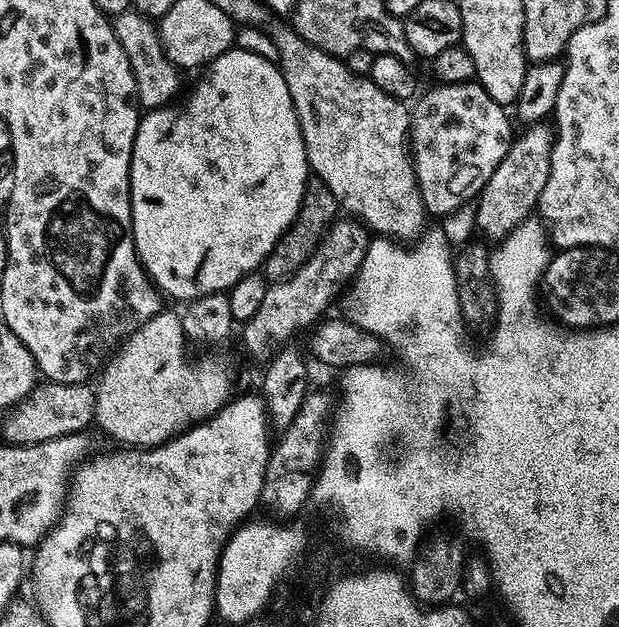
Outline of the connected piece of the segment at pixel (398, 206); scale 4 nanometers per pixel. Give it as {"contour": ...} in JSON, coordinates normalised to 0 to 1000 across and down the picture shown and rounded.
{"contour":[[[464,46],[444,62],[444,75],[449,78],[451,91],[447,105],[457,115],[460,123],[460,136],[467,136],[467,155],[477,169],[480,180],[480,193],[486,206],[486,219],[493,225],[493,244],[496,246],[498,268],[507,276],[511,284],[525,289],[525,295],[532,297],[532,305],[544,316],[549,332],[575,351],[586,356],[595,367],[616,378],[630,378],[651,388],[664,388],[675,383],[688,367],[687,352],[690,341],[685,333],[685,317],[680,314],[679,295],[672,285],[670,255],[667,252],[667,234],[661,226],[664,222],[664,185],[659,166],[649,158],[637,158],[628,155],[628,148],[616,148],[616,142],[609,142],[609,136],[603,136],[603,129],[591,120],[578,120],[561,108],[559,99],[553,93],[525,85],[519,78],[512,78],[506,72],[499,72],[499,65],[493,65],[473,46]]]}

